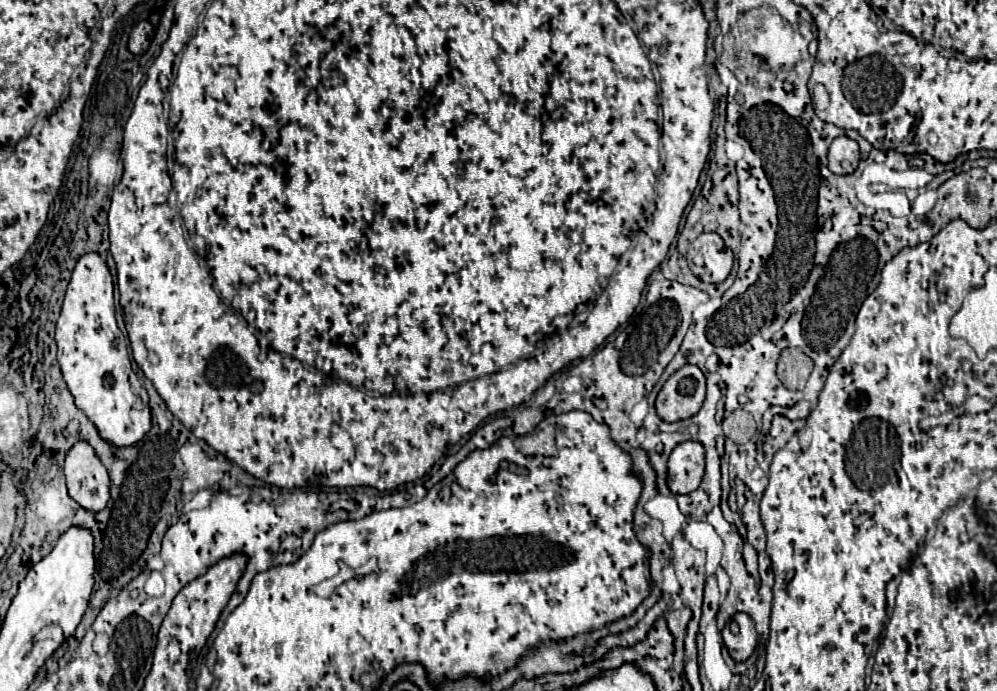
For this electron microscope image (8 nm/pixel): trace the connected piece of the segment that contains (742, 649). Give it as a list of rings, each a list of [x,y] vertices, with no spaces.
[[[736,613],[734,621],[740,625],[740,633],[734,635],[726,625],[722,629],[722,639],[734,661],[746,661],[758,645],[758,633],[754,629],[754,621],[746,613]]]

